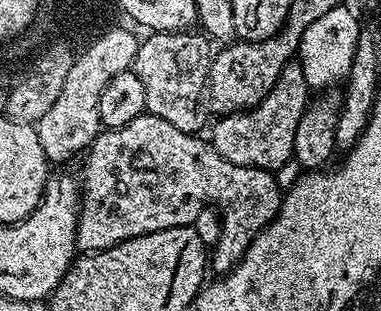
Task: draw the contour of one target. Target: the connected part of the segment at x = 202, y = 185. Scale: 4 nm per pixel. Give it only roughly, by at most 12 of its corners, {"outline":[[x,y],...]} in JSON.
{"outline":[[205,146],[193,202],[222,219],[210,267],[238,264],[283,204],[276,173]]}

